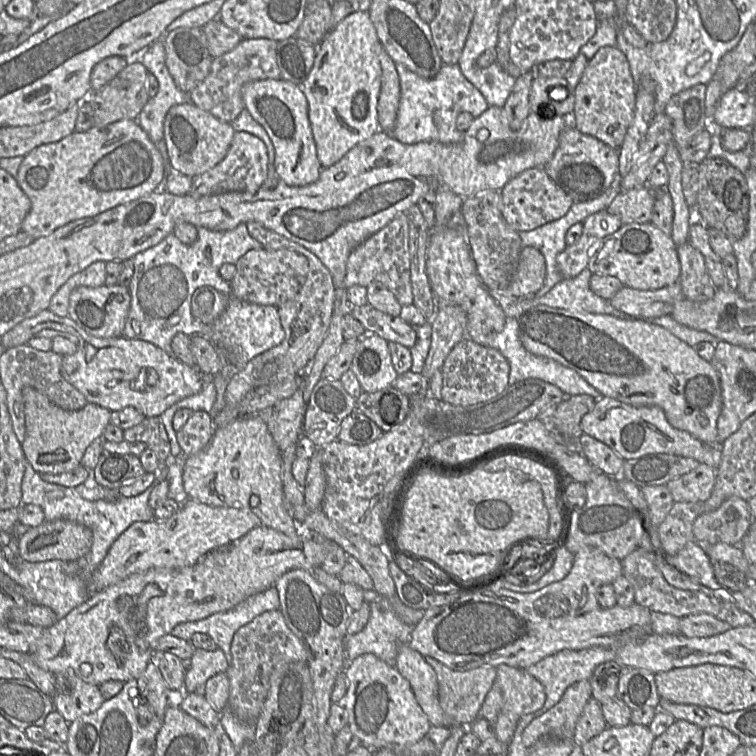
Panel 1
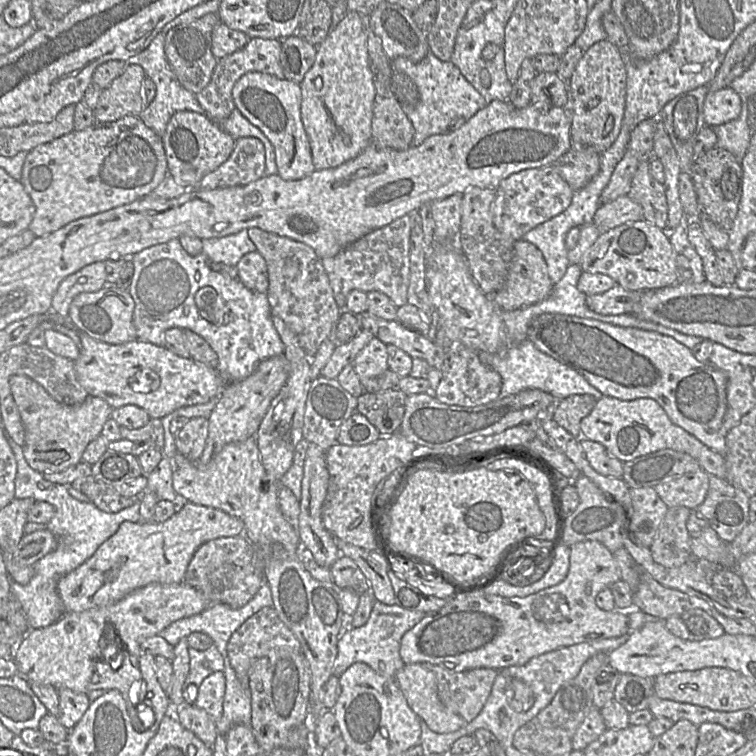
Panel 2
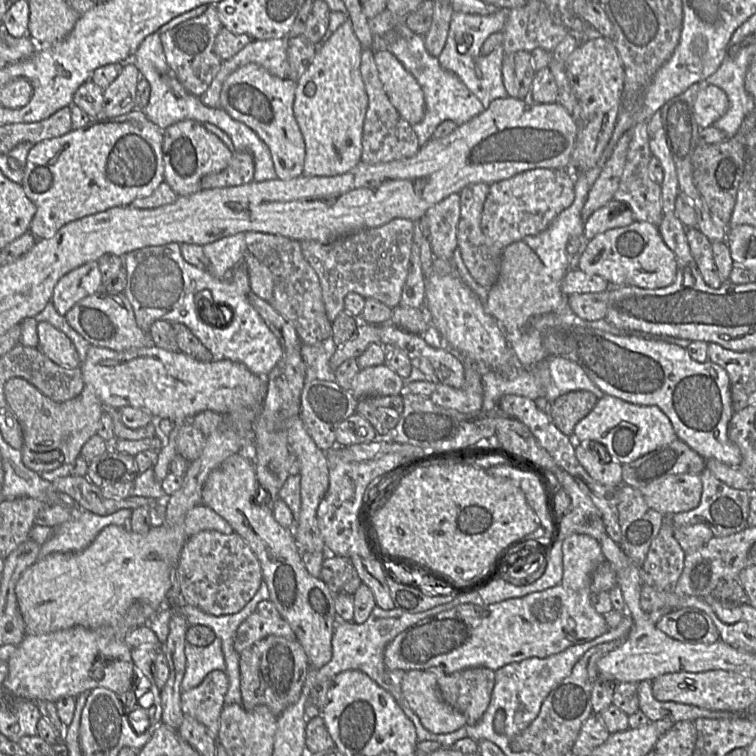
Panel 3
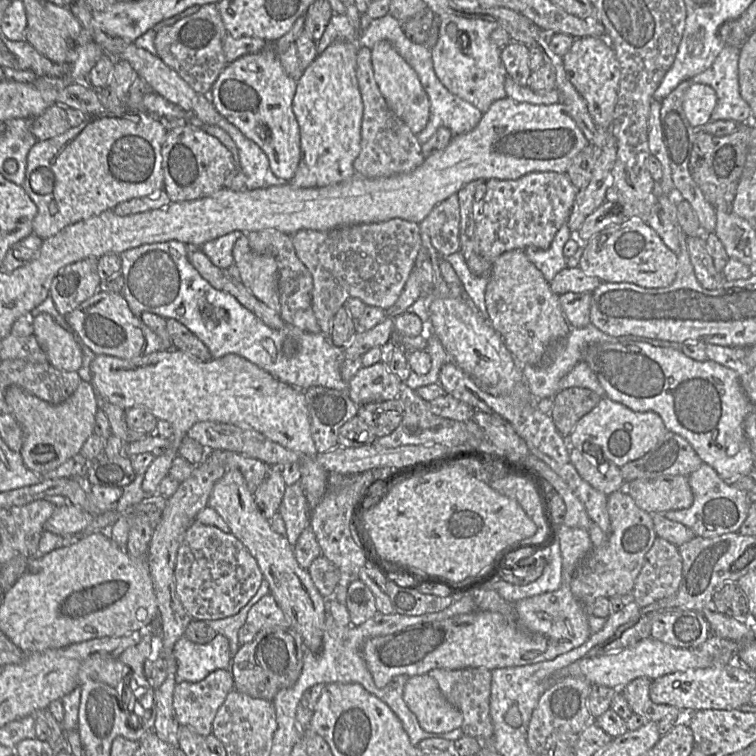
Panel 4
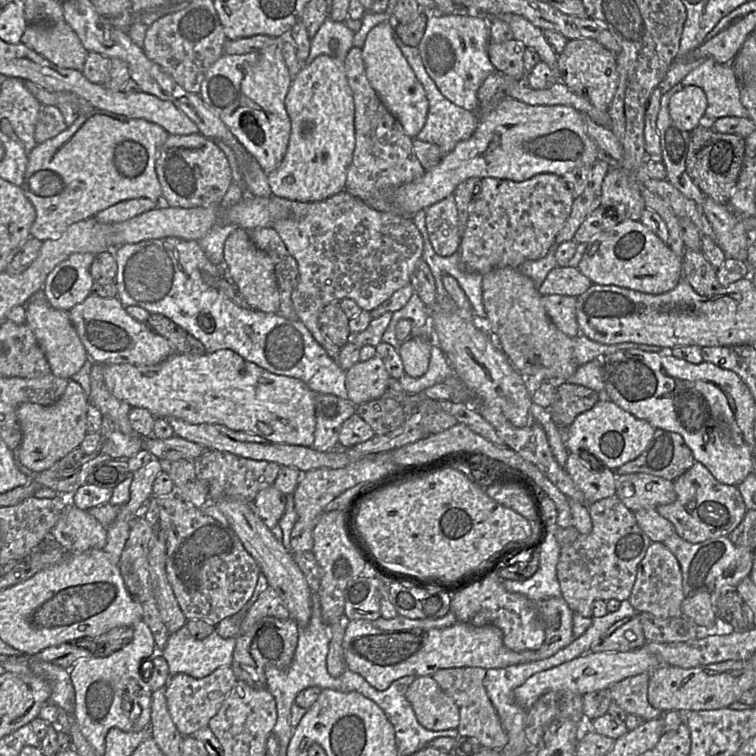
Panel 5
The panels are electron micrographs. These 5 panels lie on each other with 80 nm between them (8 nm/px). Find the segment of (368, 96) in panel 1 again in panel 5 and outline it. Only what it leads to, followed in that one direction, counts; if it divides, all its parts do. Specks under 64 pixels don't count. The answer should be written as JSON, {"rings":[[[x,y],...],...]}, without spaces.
{"rings":[[[325,54],[316,57],[293,77],[285,97],[285,107],[291,121],[288,147],[281,164],[268,174],[272,195],[298,202],[320,202],[345,189],[347,172],[355,148],[354,100],[348,84],[344,60]]]}

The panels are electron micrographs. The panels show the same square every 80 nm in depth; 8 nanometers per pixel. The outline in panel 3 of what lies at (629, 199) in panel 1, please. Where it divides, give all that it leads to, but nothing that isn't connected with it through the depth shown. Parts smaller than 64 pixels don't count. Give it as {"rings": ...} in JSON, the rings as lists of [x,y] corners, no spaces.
{"rings":[[[612,200],[595,211],[584,223],[586,241],[614,228],[630,225],[635,221],[631,208],[624,202]]]}

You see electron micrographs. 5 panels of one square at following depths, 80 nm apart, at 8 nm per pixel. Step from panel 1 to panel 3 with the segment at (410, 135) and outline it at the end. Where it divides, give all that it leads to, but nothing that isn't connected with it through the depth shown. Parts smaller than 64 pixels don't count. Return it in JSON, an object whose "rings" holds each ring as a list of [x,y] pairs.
{"rings":[[[400,21],[395,27],[394,32],[386,36],[374,36],[372,48],[374,52],[379,50],[388,50],[395,55],[395,57],[403,64],[407,71],[409,71],[420,85],[425,99],[425,114],[423,119],[413,125],[413,129],[417,134],[420,146],[427,143],[432,138],[435,129],[444,121],[452,120],[458,126],[468,122],[475,116],[481,114],[485,108],[482,102],[467,88],[462,80],[453,72],[445,70],[439,63],[438,58],[432,56],[426,48],[424,37],[413,33],[405,24]]]}

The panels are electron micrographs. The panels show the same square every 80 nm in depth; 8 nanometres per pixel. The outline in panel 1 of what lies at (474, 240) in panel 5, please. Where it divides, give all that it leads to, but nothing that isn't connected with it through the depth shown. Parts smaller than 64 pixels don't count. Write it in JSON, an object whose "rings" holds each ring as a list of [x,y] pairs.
{"rings":[[[543,167],[527,169],[511,178],[499,190],[501,213],[508,225],[516,232],[530,231],[564,216],[572,199],[548,176]]]}

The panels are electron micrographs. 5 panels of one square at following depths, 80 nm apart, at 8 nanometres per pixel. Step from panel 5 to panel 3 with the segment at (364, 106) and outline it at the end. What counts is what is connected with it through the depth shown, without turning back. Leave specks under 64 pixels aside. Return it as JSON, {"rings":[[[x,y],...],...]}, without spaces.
{"rings":[[[371,48],[362,50],[360,72],[368,96],[368,108],[362,135],[361,162],[375,165],[414,156],[421,147],[417,134],[412,125],[399,114],[390,102],[379,78],[374,51]]]}

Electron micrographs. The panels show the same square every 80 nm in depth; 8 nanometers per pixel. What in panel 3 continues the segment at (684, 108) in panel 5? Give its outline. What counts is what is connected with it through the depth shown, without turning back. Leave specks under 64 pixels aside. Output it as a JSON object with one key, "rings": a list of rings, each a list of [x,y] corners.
{"rings":[[[706,84],[694,101],[694,117],[700,129],[714,125],[727,111],[729,101],[718,86]]]}

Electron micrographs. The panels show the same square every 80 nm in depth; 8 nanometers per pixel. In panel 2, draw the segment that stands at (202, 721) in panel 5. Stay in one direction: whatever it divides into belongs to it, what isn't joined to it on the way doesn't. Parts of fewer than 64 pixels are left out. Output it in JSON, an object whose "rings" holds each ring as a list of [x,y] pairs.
{"rings":[[[214,672],[198,686],[197,696],[191,703],[205,710],[213,721],[217,723],[223,715],[225,690],[226,680],[224,672]]]}

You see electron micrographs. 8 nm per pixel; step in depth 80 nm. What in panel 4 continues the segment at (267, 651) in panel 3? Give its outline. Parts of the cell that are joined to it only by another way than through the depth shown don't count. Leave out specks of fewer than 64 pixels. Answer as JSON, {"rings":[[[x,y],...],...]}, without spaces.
{"rings":[[[269,627],[256,634],[254,639],[241,645],[232,658],[230,672],[234,678],[234,688],[250,697],[273,702],[276,694],[293,686],[303,667],[303,639],[293,629]]]}

